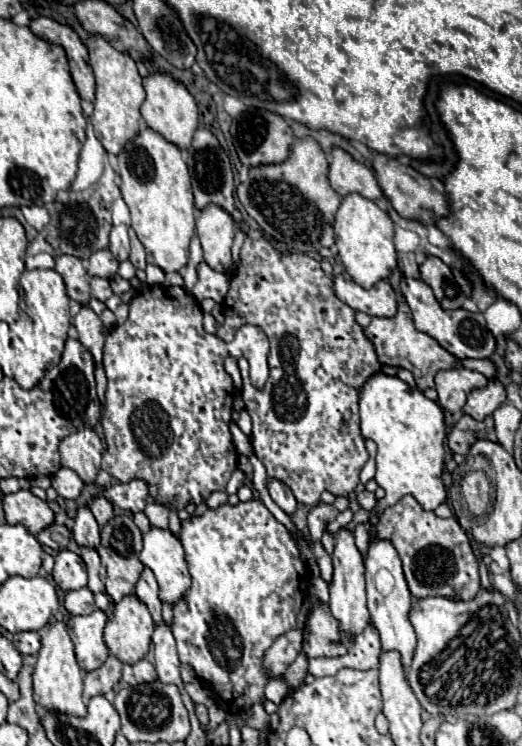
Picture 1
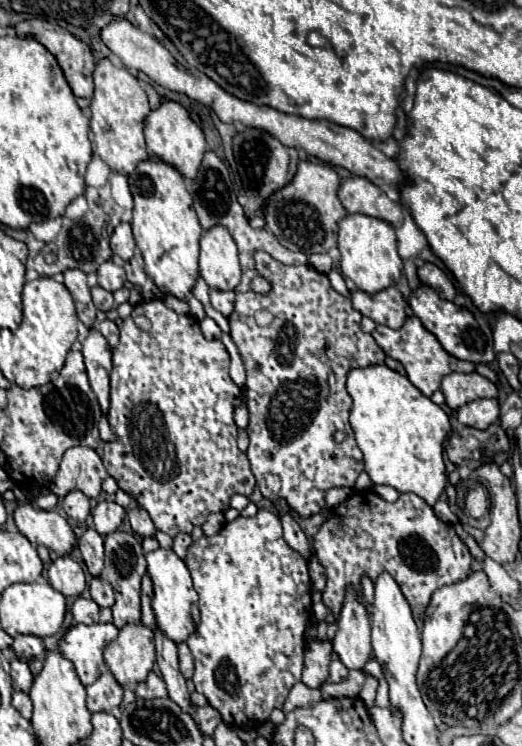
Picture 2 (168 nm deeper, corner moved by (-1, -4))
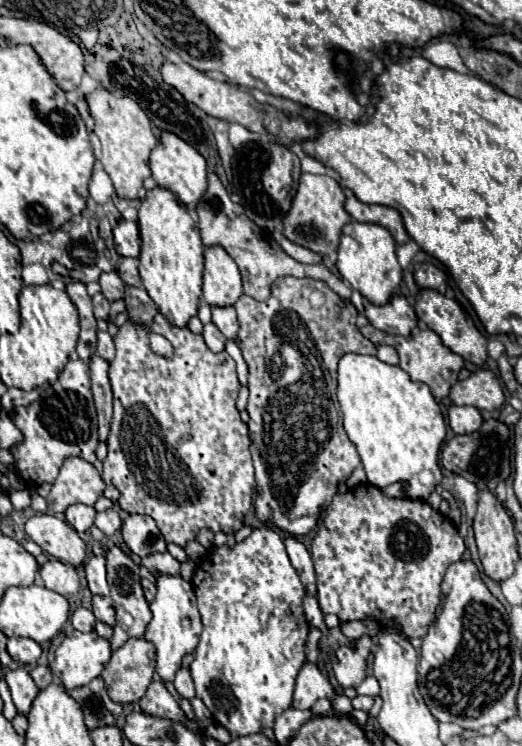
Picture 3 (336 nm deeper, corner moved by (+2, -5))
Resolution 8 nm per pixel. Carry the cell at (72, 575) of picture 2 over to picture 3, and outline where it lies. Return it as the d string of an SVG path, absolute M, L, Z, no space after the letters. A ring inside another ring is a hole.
M50 559L40 567L40 575L44 585L50 591L56 591L64 597L72 597L80 591L80 579L76 569L70 563L62 563L58 559Z

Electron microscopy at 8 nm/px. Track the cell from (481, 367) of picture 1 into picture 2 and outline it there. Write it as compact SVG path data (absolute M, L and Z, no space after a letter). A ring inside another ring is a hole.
M417 316L407 318L403 328L399 328L399 330L393 330L389 326L377 326L375 332L373 332L373 338L387 356L391 356L391 358L395 358L395 360L399 360L403 364L411 384L417 386L425 396L431 396L435 390L439 390L443 376L447 376L453 371L462 373L475 372L473 362L462 361L451 356L451 354L447 354L443 350L443 346L439 344L439 340L429 330L423 328L423 324L421 324L421 320Z

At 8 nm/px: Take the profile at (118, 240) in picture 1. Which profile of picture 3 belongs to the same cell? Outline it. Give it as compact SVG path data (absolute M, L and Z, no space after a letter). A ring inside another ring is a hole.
M120 221L114 229L114 245L118 255L122 257L138 257L140 253L140 237L136 221Z

